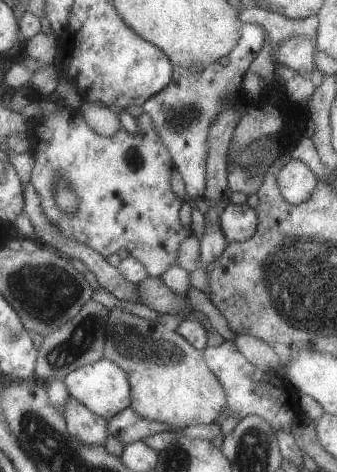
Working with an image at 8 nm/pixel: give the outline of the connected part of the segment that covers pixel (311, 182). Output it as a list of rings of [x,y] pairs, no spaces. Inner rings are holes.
[[[291,157],[277,178],[281,196],[291,206],[308,201],[318,189],[319,180],[313,171],[304,162]]]

